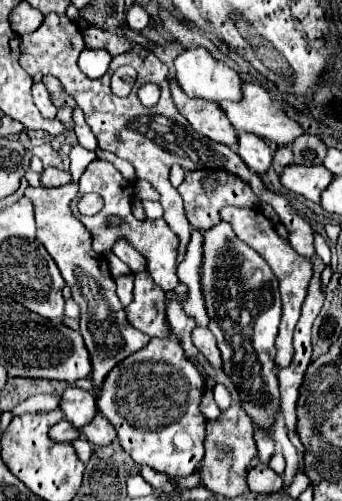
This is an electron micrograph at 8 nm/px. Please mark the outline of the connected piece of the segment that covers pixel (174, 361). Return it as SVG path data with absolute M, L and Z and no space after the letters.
M175 335L165 339L151 339L147 347L121 361L105 379L101 395L97 399L99 411L115 425L121 447L131 455L137 465L149 465L169 477L191 475L203 459L205 439L205 417L199 411L199 401L205 391L205 381L197 367L185 359L181 343Z

